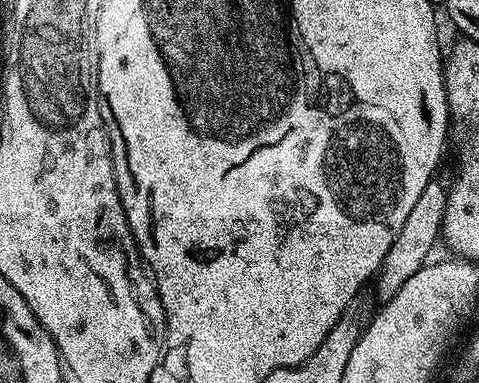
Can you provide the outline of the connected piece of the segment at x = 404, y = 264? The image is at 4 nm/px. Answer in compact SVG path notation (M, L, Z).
M435 179L420 191L420 199L412 206L412 212L409 213L408 219L404 219L404 227L400 227L400 235L388 247L388 255L384 255L384 263L380 266L376 274L378 281L379 298L383 302L392 299L416 271L420 271L423 265L431 260L430 252L434 249L434 244L439 244L442 235L442 224L444 223L444 211L446 210L446 190L445 184L441 185L441 180Z

